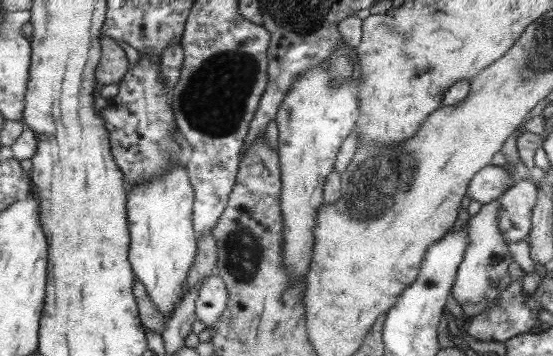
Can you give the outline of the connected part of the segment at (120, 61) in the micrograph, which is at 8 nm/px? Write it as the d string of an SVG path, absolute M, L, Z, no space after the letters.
M106 34L100 36L100 45L101 58L96 70L98 84L118 85L130 67L125 51L118 42Z

